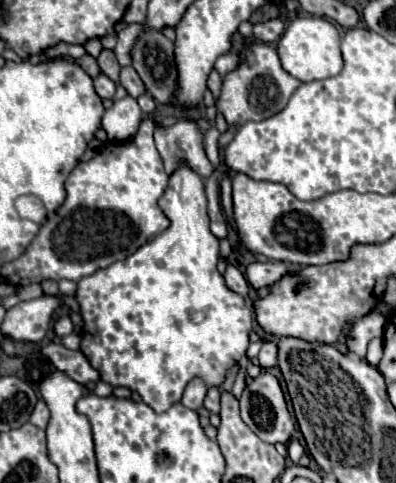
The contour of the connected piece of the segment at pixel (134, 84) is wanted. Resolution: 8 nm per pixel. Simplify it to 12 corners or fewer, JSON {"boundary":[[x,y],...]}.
{"boundary":[[132,66],[120,70],[120,84],[134,98],[144,94],[144,84]]}

